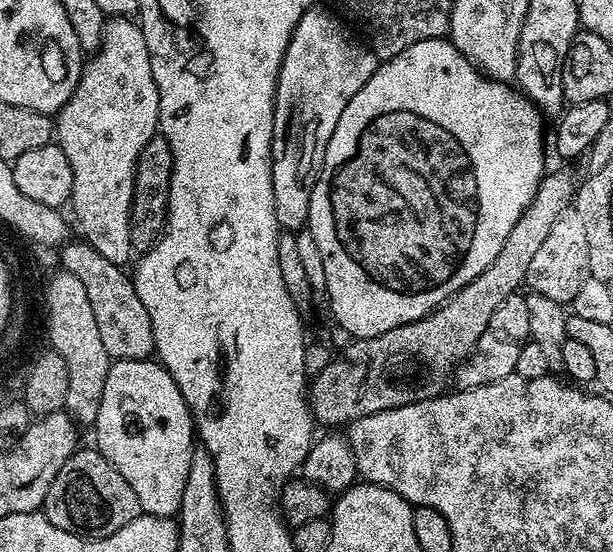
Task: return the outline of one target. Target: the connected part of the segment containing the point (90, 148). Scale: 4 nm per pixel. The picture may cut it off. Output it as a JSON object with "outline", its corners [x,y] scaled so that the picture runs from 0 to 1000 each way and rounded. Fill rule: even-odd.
{"outline":[[[207,29],[175,33],[168,53],[168,78],[137,111],[135,136],[129,141],[126,159],[98,196],[88,223],[88,255],[106,275],[113,304],[119,304],[119,348],[113,380],[122,386],[122,395],[129,400],[129,417],[135,422],[131,426],[147,446],[158,449],[158,457],[165,457],[171,471],[184,471],[184,478],[206,484],[217,467],[210,413],[223,290],[237,261],[254,248],[259,234],[256,145],[250,145],[243,80],[237,80],[233,49],[225,38]]]}

